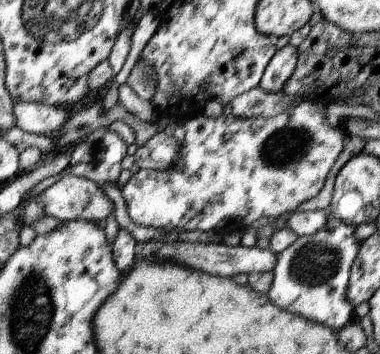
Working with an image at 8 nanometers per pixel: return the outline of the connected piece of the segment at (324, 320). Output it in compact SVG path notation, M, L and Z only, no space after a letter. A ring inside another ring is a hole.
M328 214L324 228L315 235L302 235L277 254L274 281L268 296L276 306L305 319L331 327L338 333L355 320L354 309L347 297L351 268L360 254L361 242L354 237L356 226Z

